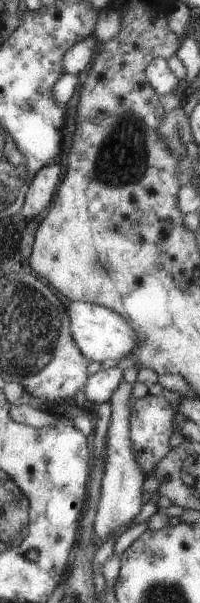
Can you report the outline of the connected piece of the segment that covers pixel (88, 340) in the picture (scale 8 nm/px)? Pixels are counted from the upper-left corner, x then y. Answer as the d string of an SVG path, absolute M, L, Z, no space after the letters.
M74 300L67 307L67 317L70 318L71 334L74 343L86 359L106 361L106 359L122 359L137 346L137 333L131 325L115 311L92 302Z

